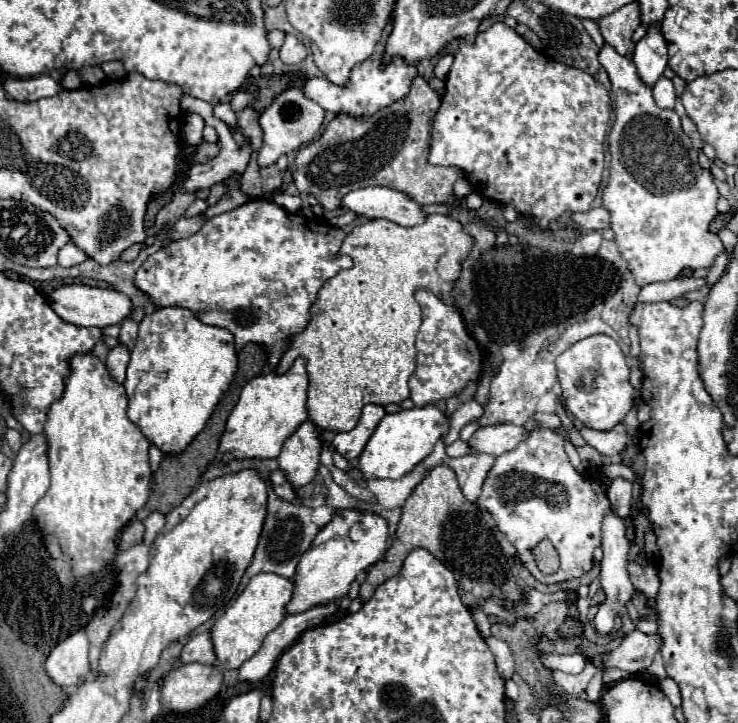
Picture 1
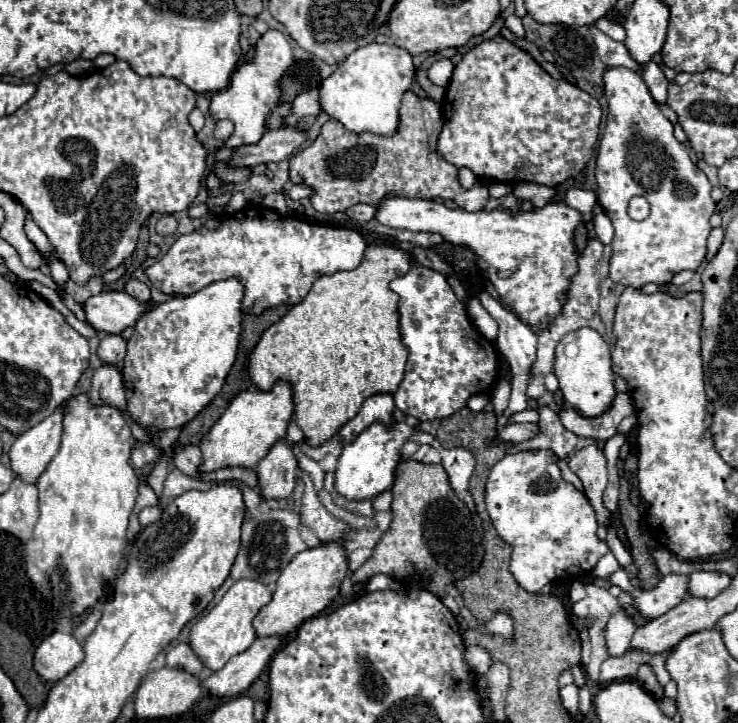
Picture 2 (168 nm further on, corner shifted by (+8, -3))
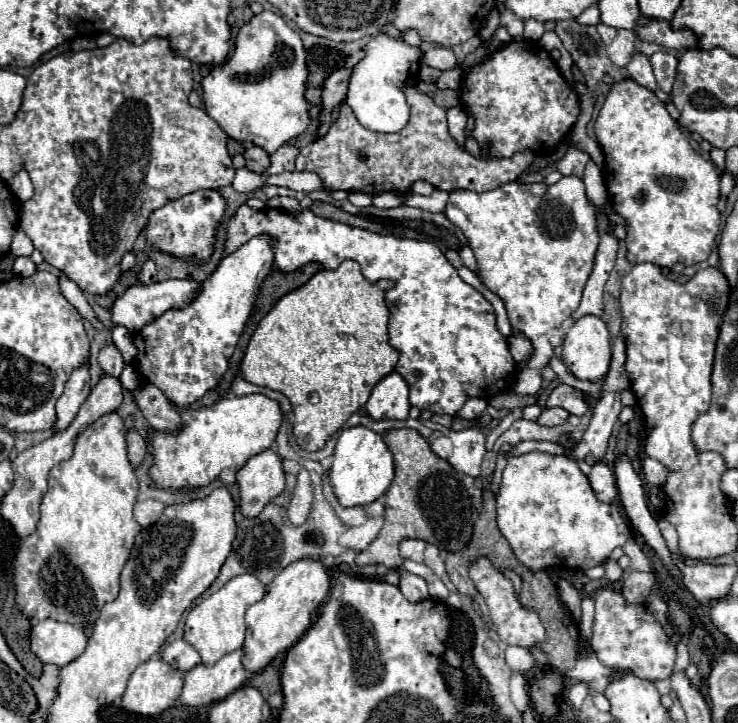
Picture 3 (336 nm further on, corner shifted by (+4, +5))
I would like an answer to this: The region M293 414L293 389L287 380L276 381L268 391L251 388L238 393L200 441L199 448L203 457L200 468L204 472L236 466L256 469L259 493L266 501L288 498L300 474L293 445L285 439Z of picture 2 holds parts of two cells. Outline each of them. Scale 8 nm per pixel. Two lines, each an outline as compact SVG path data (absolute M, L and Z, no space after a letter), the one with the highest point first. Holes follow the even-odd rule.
M287 380L276 381L268 391L251 388L238 393L200 441L199 448L203 457L200 468L204 472L236 466L256 469L270 448L279 440L285 439L293 414L293 389Z
M281 439L268 451L268 454L260 460L256 466L258 473L259 493L268 501L274 498L277 501L291 496L294 487L296 486L297 477L300 474L298 470L298 459L293 452L293 445L287 439Z

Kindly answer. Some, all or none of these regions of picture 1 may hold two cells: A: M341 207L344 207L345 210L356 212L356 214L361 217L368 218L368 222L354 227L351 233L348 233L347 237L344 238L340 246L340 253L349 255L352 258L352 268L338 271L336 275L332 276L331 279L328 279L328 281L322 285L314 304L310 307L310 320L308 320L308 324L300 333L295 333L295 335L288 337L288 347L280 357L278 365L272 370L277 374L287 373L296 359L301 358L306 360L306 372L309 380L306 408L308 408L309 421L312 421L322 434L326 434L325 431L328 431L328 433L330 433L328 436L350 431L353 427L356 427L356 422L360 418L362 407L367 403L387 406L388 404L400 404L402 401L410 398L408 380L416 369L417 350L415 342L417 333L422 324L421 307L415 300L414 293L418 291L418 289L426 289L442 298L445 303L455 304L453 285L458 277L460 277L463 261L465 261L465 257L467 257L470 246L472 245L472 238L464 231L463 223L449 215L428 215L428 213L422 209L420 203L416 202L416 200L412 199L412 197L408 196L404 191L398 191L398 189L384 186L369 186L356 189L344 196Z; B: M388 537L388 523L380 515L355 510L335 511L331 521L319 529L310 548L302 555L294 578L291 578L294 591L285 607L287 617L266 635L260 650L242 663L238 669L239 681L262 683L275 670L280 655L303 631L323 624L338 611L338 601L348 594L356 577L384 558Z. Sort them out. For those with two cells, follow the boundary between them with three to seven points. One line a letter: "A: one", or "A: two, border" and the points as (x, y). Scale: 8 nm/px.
A: two, border (429, 216), (422, 222), (411, 226), (393, 224), (387, 218), (368, 220)
B: two, border (337, 603), (332, 601), (287, 615)

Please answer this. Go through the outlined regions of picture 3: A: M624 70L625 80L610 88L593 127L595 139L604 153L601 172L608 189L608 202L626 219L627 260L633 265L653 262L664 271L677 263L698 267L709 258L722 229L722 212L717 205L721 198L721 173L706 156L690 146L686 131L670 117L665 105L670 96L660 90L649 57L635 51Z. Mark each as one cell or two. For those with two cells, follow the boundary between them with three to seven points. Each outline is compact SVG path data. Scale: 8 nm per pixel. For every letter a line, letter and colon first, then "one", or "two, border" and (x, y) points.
A: two, border (626, 76), (651, 89), (664, 103)

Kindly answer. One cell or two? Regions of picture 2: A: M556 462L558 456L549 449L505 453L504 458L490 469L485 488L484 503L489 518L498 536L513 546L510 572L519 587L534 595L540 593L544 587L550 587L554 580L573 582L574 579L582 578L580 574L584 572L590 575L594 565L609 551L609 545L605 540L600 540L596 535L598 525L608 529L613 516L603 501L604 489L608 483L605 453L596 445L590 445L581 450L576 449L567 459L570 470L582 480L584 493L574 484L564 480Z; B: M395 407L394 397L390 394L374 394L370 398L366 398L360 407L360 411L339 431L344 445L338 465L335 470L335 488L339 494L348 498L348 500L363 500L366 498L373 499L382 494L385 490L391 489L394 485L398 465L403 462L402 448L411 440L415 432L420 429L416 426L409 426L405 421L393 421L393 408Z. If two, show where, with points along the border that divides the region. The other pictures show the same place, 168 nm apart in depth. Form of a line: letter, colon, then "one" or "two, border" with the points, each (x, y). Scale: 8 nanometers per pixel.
A: two, border (583, 493), (593, 509), (598, 524)
B: two, border (392, 420), (387, 424), (374, 421), (352, 441), (344, 445)

